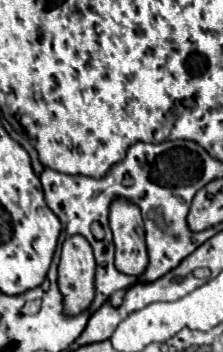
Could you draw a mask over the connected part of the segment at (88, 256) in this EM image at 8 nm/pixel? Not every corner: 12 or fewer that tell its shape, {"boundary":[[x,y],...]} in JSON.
{"boundary":[[84,236],[66,238],[58,288],[66,316],[94,300],[96,262]]}

